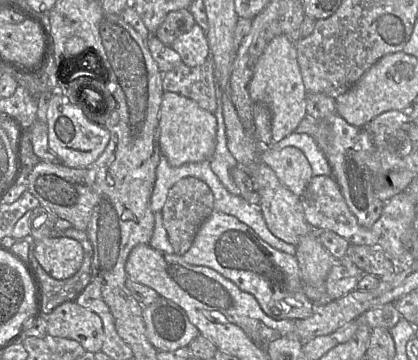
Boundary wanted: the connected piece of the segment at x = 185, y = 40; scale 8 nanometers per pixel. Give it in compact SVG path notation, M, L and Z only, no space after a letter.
M196 22L189 31L178 36L171 47L189 67L200 66L209 57L207 34Z

